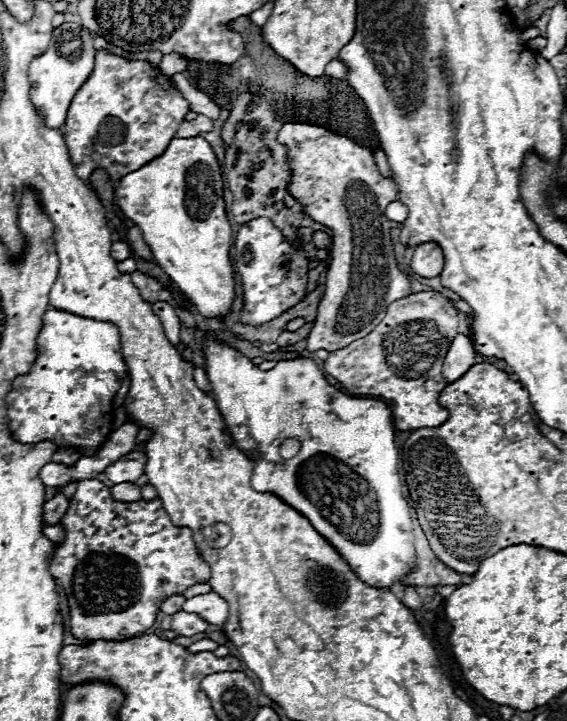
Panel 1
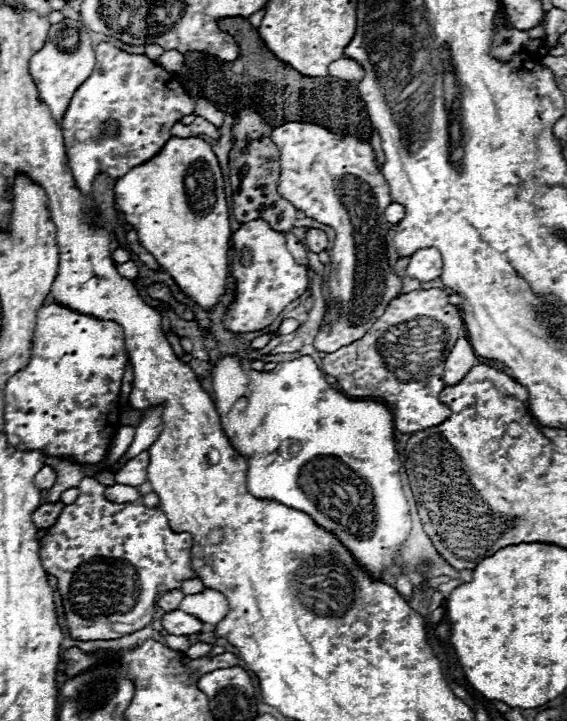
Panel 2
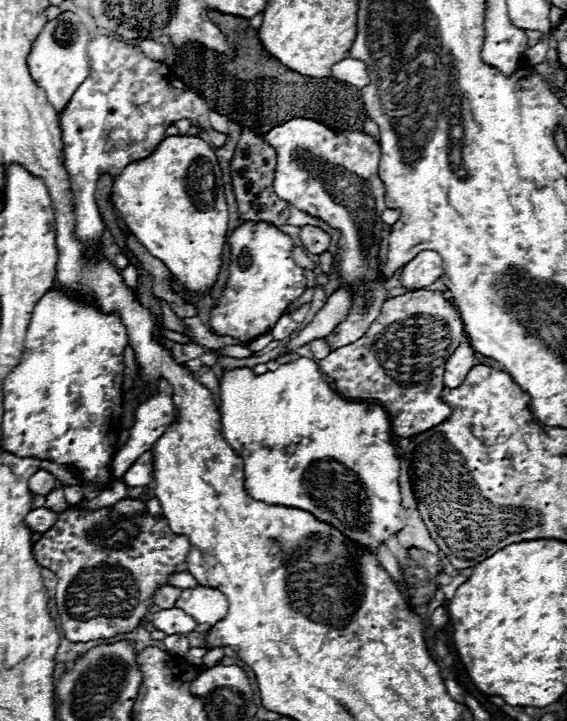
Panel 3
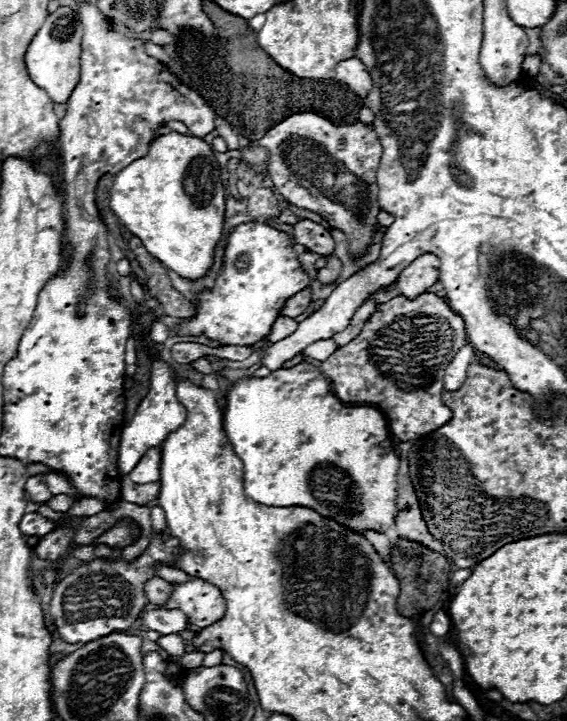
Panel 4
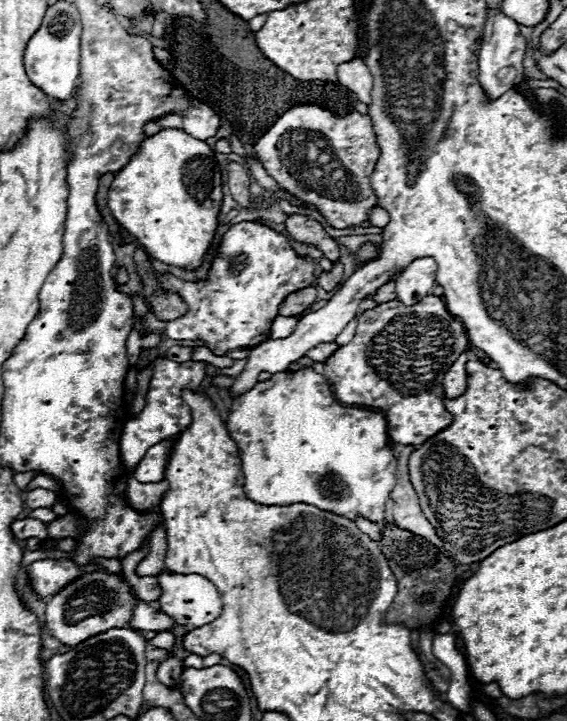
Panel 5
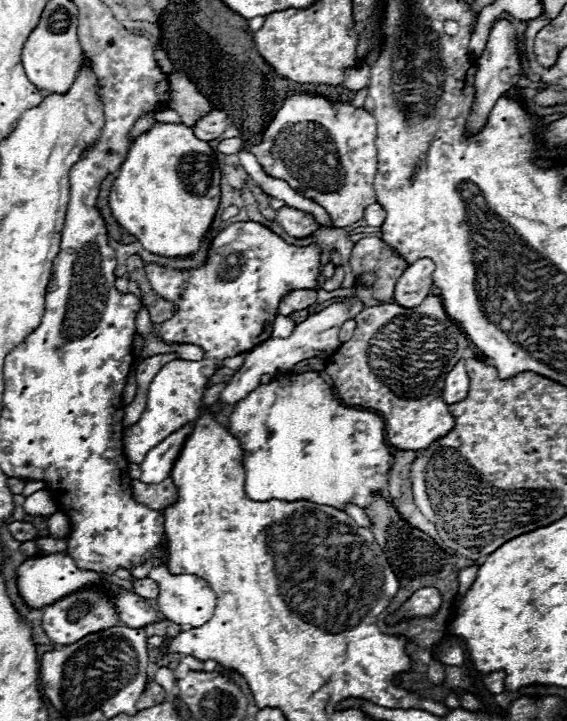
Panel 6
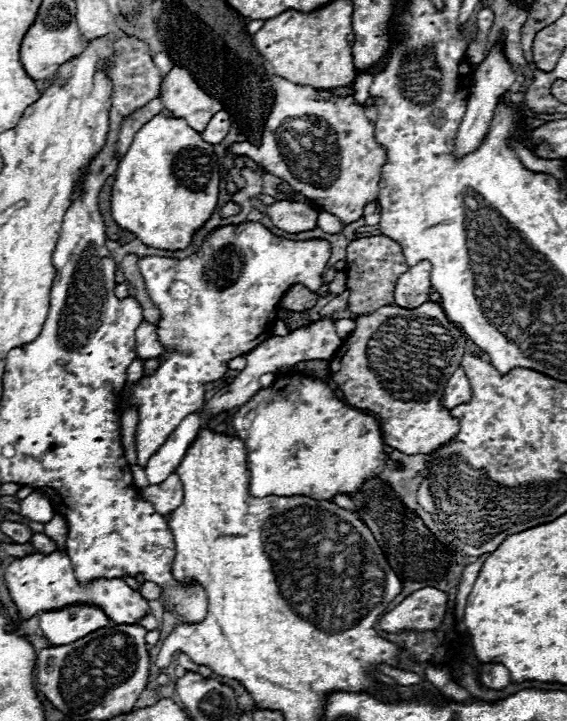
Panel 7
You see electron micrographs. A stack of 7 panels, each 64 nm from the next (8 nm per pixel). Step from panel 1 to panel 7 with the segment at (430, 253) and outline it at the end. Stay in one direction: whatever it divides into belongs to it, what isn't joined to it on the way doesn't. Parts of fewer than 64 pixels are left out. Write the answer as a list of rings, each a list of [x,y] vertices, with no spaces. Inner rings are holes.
[[[428,260],[418,262],[416,266],[408,268],[396,282],[394,290],[394,304],[400,308],[418,308],[422,306],[432,290],[430,284],[432,264]]]

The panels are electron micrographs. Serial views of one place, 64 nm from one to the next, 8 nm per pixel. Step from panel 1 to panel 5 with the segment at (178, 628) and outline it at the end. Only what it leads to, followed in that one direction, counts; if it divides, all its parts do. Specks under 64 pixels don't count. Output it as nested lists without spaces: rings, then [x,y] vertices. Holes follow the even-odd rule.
[[[138,602],[134,608],[134,616],[130,620],[130,626],[136,630],[154,630],[154,632],[168,632],[176,626],[176,620],[164,614],[162,610],[156,610],[148,606],[146,602]]]

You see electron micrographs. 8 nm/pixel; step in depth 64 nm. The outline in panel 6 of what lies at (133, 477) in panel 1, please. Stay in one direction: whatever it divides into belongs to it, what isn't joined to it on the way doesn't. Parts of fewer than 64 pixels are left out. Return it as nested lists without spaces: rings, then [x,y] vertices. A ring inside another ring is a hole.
[[[192,424],[170,434],[164,442],[154,446],[146,454],[144,462],[140,464],[140,472],[142,472],[140,480],[144,484],[156,484],[156,482],[162,482],[164,478],[170,476],[170,470],[172,470],[182,446],[184,446],[184,440],[190,432],[192,432]]]

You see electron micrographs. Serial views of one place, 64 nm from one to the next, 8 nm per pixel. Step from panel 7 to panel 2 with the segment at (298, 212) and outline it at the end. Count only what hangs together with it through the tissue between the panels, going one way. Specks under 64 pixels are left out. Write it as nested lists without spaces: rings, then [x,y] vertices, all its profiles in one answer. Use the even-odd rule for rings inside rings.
[[[310,228],[308,234],[306,234],[306,246],[308,250],[312,252],[322,252],[328,248],[328,236],[322,232],[322,230],[316,230],[316,228]]]

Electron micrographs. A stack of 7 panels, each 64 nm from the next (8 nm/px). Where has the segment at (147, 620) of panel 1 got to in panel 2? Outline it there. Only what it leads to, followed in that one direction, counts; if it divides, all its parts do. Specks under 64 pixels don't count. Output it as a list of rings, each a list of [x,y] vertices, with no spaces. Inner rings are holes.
[[[82,478],[78,484],[78,498],[64,506],[58,522],[50,528],[50,534],[42,538],[40,558],[48,574],[58,578],[58,590],[66,610],[70,638],[74,640],[114,640],[136,630],[146,628],[156,612],[156,600],[162,592],[176,590],[184,580],[196,578],[190,562],[192,534],[174,532],[160,506],[148,508],[142,504],[114,504],[106,500],[106,486],[94,478]]]

